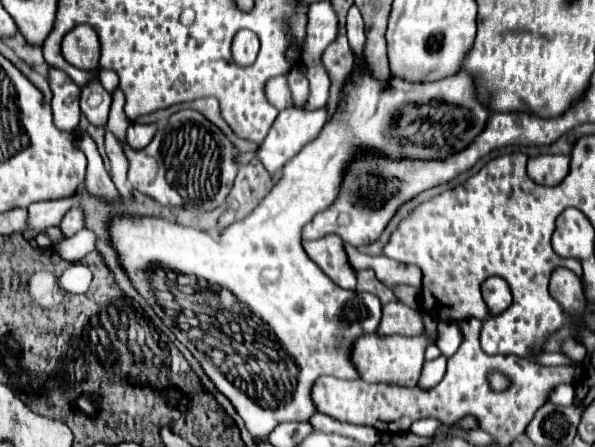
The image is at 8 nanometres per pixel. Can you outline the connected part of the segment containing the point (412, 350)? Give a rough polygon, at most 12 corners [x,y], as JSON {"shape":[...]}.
{"shape":[[361,335],[351,363],[367,383],[417,385],[425,337]]}

